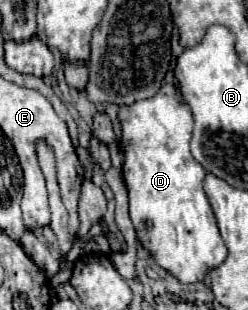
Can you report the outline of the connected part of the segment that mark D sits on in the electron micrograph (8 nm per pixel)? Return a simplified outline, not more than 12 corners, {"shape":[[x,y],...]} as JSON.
{"shape":[[176,85],[122,105],[140,243],[178,281],[226,259]]}

